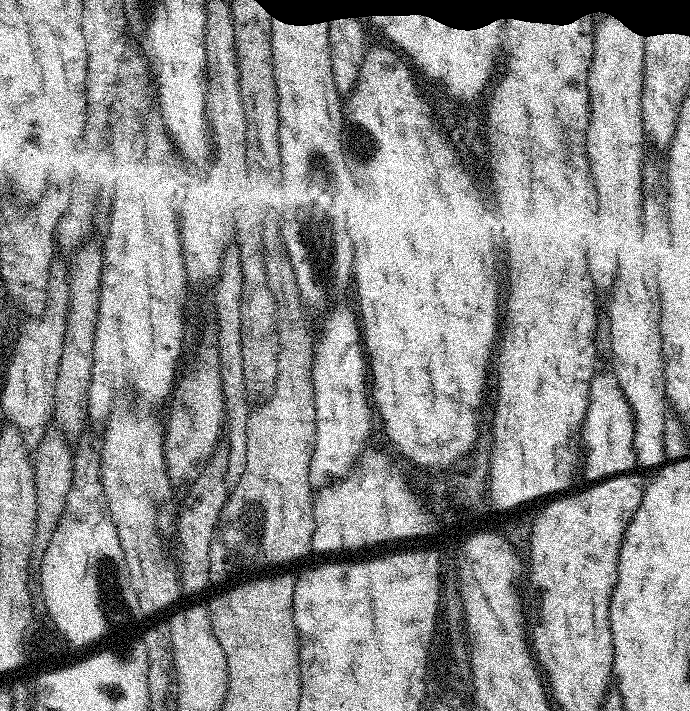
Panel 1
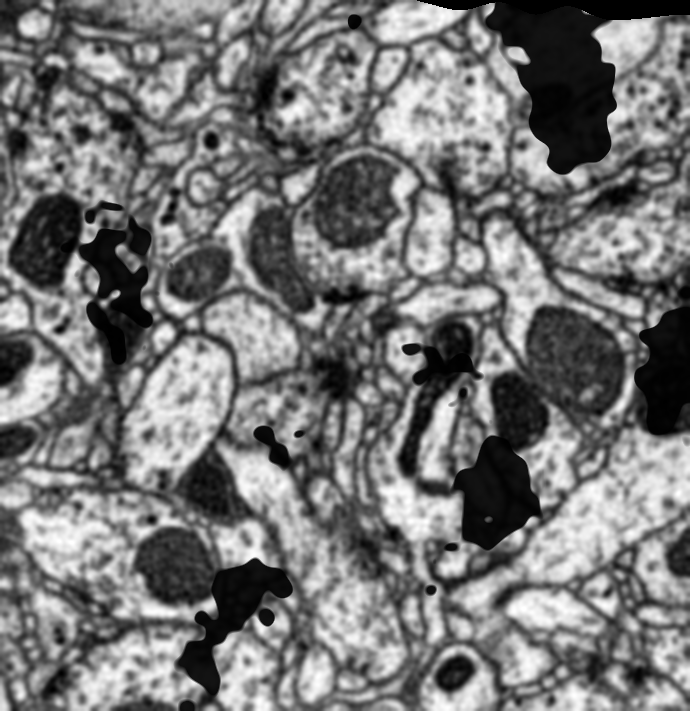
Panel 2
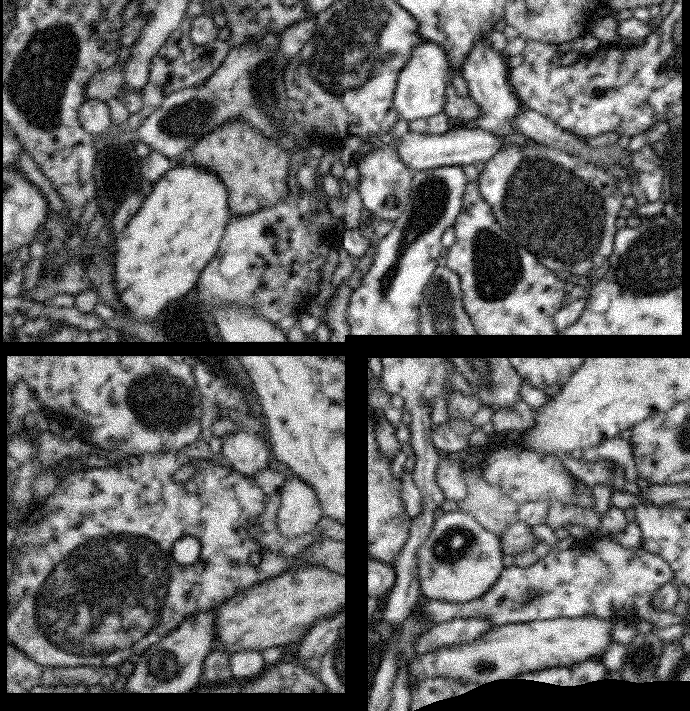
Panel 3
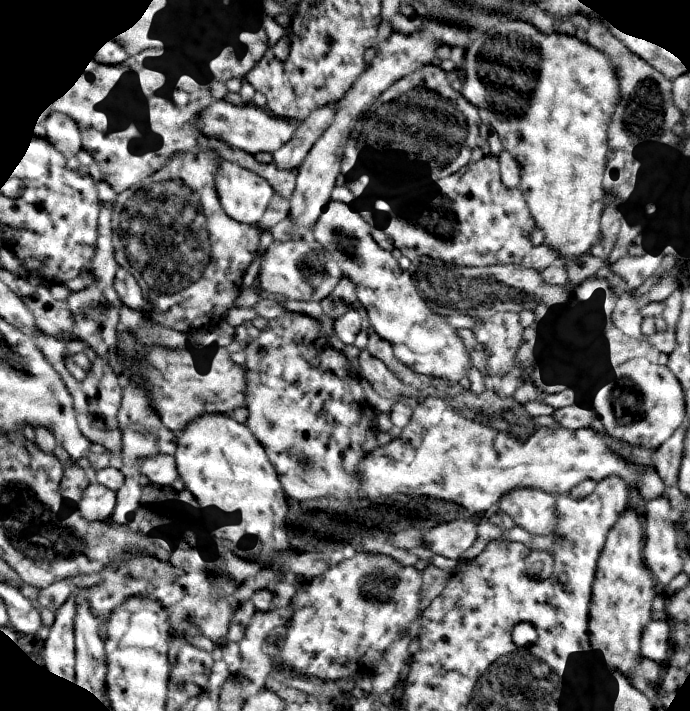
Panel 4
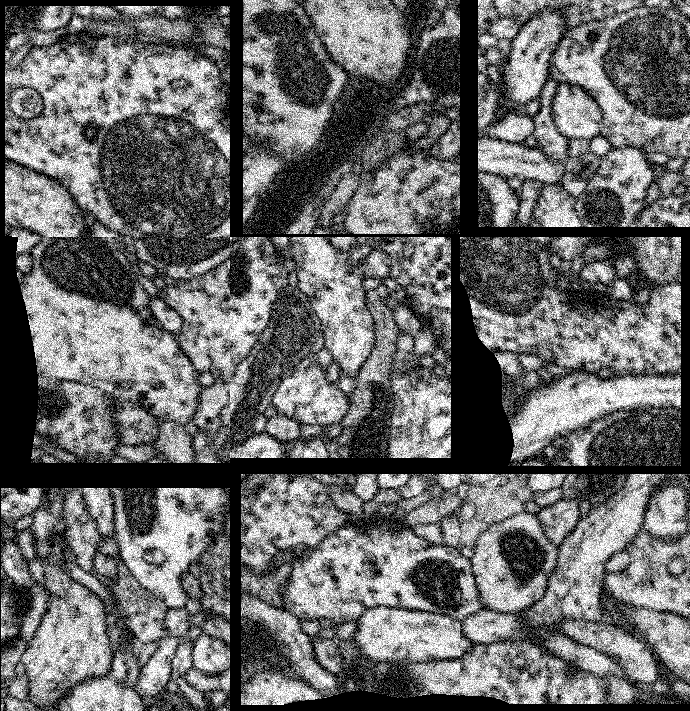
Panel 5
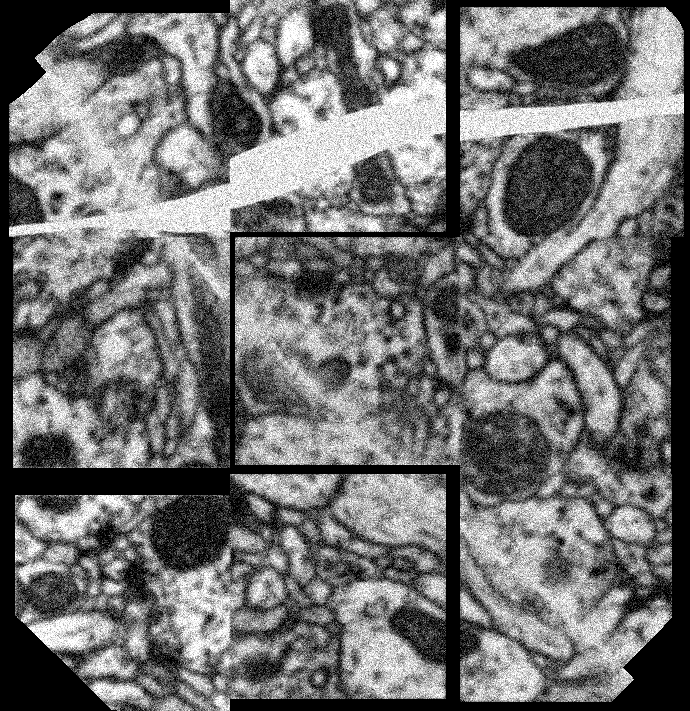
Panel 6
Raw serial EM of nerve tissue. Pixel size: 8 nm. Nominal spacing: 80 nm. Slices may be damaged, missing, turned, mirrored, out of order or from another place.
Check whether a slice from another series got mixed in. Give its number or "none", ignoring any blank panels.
1

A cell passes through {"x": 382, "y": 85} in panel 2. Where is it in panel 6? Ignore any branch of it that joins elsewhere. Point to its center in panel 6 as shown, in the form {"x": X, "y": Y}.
{"x": 631, "y": 524}

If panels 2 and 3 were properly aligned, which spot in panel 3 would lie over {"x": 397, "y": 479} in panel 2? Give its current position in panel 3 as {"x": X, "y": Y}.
{"x": 371, "y": 322}

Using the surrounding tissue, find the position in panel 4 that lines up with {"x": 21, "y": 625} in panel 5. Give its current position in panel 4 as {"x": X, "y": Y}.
{"x": 176, "y": 329}

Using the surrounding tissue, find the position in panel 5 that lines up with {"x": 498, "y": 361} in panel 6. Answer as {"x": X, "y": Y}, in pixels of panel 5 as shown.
{"x": 586, "y": 127}

